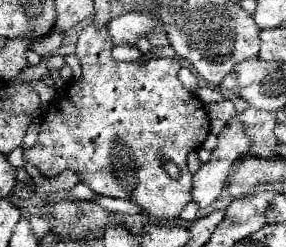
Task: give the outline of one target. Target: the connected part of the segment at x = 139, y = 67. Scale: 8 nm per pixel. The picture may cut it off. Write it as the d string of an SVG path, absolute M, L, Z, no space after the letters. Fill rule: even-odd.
M94 24L82 30L74 52L80 60L82 76L56 90L56 98L42 118L38 144L24 152L24 160L36 166L46 178L56 178L64 170L72 170L96 194L128 200L150 218L176 220L180 210L192 200L192 174L186 166L186 156L206 140L210 132L208 114L204 104L180 84L178 70L182 64L178 58L152 58L146 64L134 64L116 62L110 52L112 40L108 30L96 30ZM162 160L170 160L180 168L176 180L164 172Z

